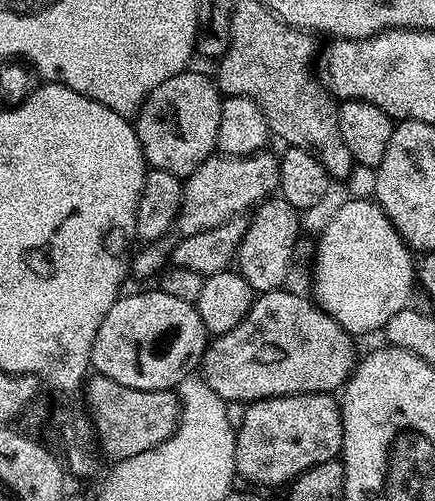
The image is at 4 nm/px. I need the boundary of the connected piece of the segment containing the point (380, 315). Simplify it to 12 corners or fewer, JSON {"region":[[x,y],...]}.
{"region":[[377,202],[318,239],[312,299],[350,336],[411,306],[416,259]]}

